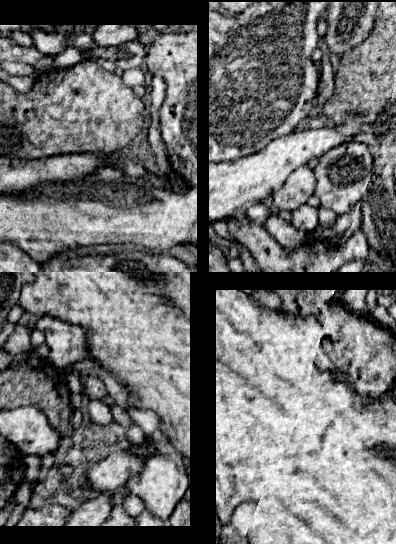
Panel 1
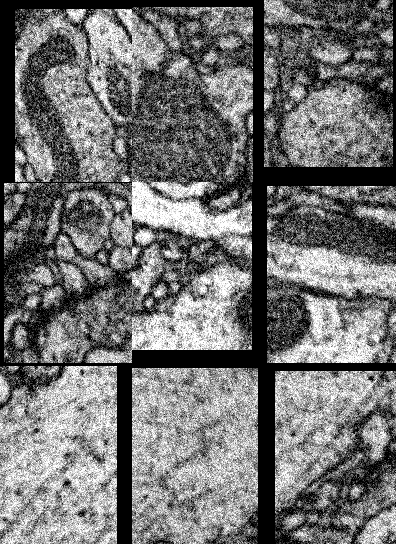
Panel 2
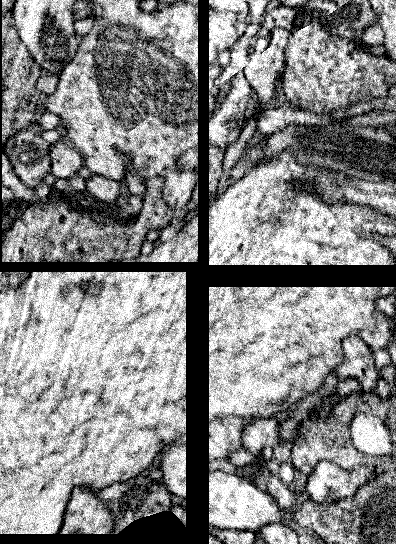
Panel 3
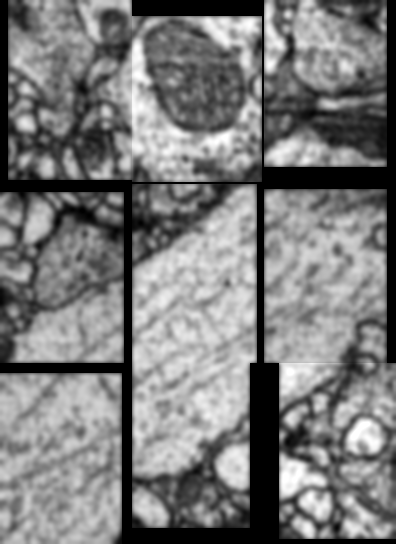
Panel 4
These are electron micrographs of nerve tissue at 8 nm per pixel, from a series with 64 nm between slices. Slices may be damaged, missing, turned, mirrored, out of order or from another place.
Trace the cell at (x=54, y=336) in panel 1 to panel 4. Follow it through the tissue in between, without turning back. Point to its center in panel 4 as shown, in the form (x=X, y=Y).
(x=375, y=343)

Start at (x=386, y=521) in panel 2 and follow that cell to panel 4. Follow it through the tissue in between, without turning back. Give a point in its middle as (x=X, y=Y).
(x=367, y=436)

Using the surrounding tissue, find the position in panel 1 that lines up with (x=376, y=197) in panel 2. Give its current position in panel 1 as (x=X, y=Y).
(x=39, y=151)

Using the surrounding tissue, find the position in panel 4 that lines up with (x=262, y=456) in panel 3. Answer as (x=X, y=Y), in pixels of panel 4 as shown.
(x=301, y=425)

